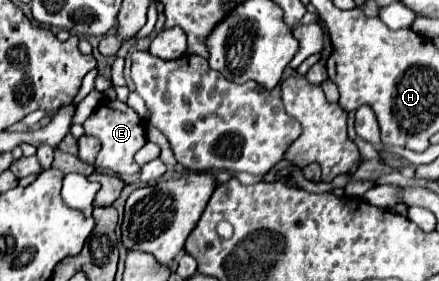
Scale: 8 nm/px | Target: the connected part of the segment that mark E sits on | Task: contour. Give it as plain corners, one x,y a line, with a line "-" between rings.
120,100
114,102
100,102
96,106
96,110
86,118
84,126
84,134
86,136
94,136
100,140
102,148
96,156
96,166
98,168
108,168
112,172
118,174
136,174
140,172
140,166
134,160
134,154
148,142
146,140
146,122
136,114
136,110
132,110
130,106
126,106

